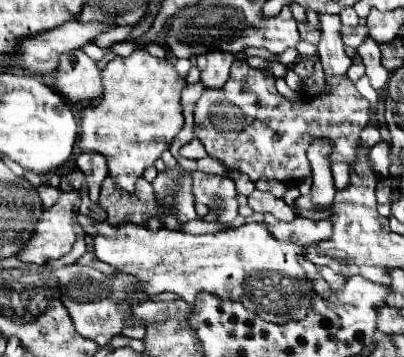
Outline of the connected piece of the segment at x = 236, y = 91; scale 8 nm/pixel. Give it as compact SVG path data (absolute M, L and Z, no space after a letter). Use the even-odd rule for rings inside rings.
M235 62L233 64L233 68L231 68L231 76L229 76L229 80L227 80L227 84L223 86L223 88L205 88L205 96L201 96L199 98L199 102L197 102L197 106L195 106L195 136L203 142L203 146L205 146L205 150L207 150L207 154L211 156L211 158L215 158L215 160L221 160L221 164L231 172L231 170L235 170L235 172L241 172L241 174L247 174L253 182L257 182L257 180L261 180L261 178L267 178L267 180L303 180L303 178L311 178L311 168L309 168L309 160L307 160L307 148L315 142L315 140L327 140L327 142L331 142L333 144L333 152L331 152L331 164L335 164L335 162L347 162L347 164L355 164L355 160L357 160L357 152L359 152L359 146L361 146L361 142L359 142L359 132L363 130L363 126L367 124L367 112L369 112L369 102L365 100L365 98L361 98L359 96L359 92L351 86L351 80L341 80L341 84L333 90L333 92L329 92L329 94L317 94L317 96L303 96L303 98L299 98L299 100L291 100L291 98L285 98L285 96L281 96L277 90L275 90L275 84L273 84L273 78L267 74L267 72L263 72L263 70L253 70L253 68L249 68L247 66L247 62Z

